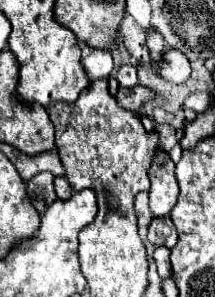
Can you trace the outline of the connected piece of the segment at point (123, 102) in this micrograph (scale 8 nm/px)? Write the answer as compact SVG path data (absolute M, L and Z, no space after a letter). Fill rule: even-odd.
M133 86L133 88L119 88L117 94L115 94L115 100L117 100L117 104L121 108L137 112L143 106L143 102L151 100L153 96L155 94L149 88L145 88L145 86Z

